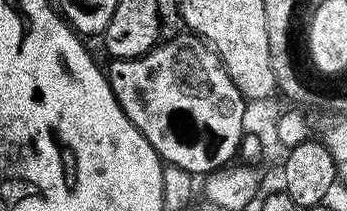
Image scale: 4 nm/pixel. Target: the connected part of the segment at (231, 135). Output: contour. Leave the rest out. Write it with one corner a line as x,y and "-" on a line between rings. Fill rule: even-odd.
185,34
175,40
159,43
147,56
138,60
110,60
108,79
114,97
120,102
124,114
148,138
148,142
158,151
167,165
202,178
220,168
225,168
235,159
238,147
244,141
244,110
246,97
236,90
232,78
224,70
214,49
201,36

